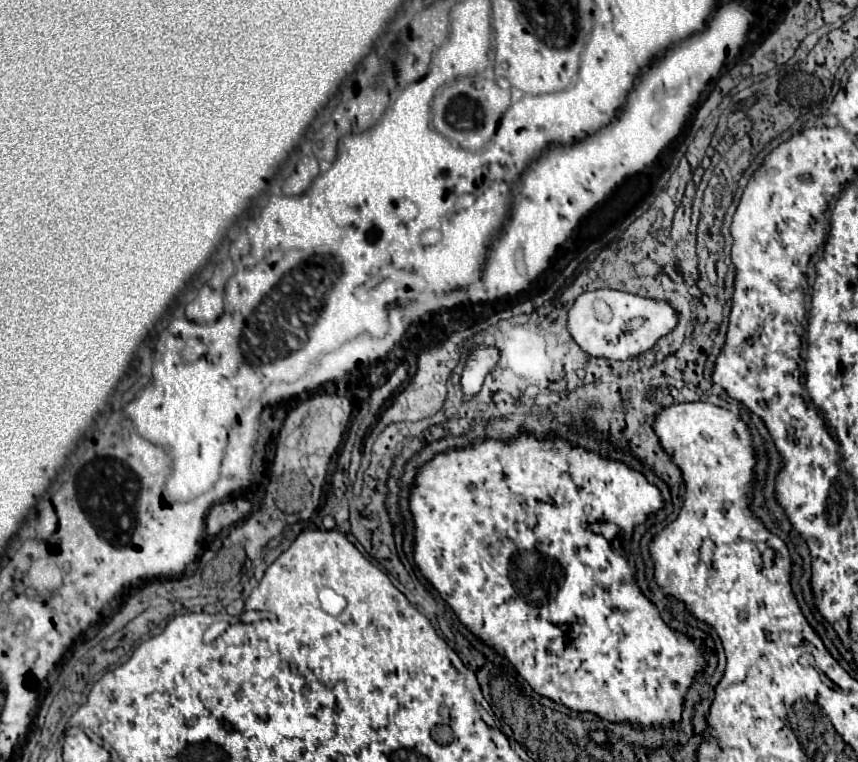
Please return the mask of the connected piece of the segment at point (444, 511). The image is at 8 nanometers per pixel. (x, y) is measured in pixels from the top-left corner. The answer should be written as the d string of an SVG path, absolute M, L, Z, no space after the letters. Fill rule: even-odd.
M529 433L520 434L518 438L510 442L502 442L499 439L481 439L481 441L475 441L471 445L465 445L465 457L461 457L461 449L447 449L447 451L437 453L431 461L423 463L417 469L417 475L415 475L413 485L409 489L409 511L411 511L413 521L415 521L415 529L413 529L413 533L415 533L413 557L415 557L417 565L419 565L419 569L423 571L423 575L427 577L427 581L437 589L441 599L453 609L457 619L483 645L487 645L495 653L507 657L511 661L511 665L517 669L517 673L529 683L529 687L535 693L539 693L543 697L549 697L551 701L555 701L559 705L565 705L571 711L593 713L593 715L597 715L597 717L601 717L605 721L631 725L633 729L645 729L645 727L653 727L653 725L669 727L675 723L681 723L683 703L685 703L687 691L693 685L695 677L705 671L705 667L709 663L709 653L705 651L703 645L697 647L693 637L685 635L683 631L677 631L677 629L669 627L661 619L659 609L643 595L643 591L639 589L635 579L633 581L621 579L621 583L617 581L617 577L621 577L621 575L625 577L625 575L631 573L627 559L621 555L624 530L635 529L637 525L645 523L647 517L651 517L653 513L657 513L659 509L665 507L665 499L663 499L661 491L655 485L651 485L643 473L631 469L627 463L611 459L611 457L601 455L597 451L589 451L582 447L571 447L570 442L564 439L565 437L546 435L543 440L538 440ZM522 462L527 462L529 465L535 463L541 469L535 470L532 479L527 481L527 483L523 483L523 487L519 487L519 491L511 491L505 482L505 478L503 478L503 473L506 473L508 466L522 466ZM571 513L578 514L579 516L583 515L580 516L582 521L571 521ZM603 521L614 522L619 527L618 535L622 536L620 541L619 537L613 537L611 541L607 541L601 535L585 531L585 523L588 525L589 523ZM561 623L566 623L573 627L573 643L571 643L571 647L563 647L561 629L559 629Z

